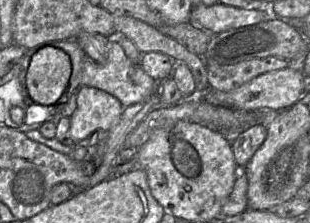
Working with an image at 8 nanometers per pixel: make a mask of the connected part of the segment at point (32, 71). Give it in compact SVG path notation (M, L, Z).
M43 45L36 50L26 74L28 96L40 105L55 105L72 73L71 60L60 48Z

